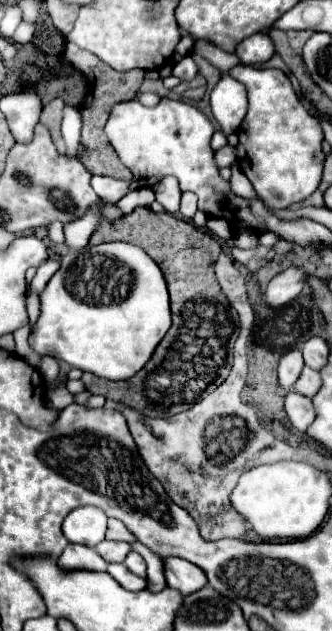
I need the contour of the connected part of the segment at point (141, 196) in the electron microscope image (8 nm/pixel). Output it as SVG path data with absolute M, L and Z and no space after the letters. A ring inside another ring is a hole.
M136 188L136 190L132 190L132 192L128 192L122 200L118 200L116 204L118 204L118 208L124 212L124 216L126 214L130 214L134 208L138 208L138 206L150 206L154 202L154 192L152 192L152 188Z

